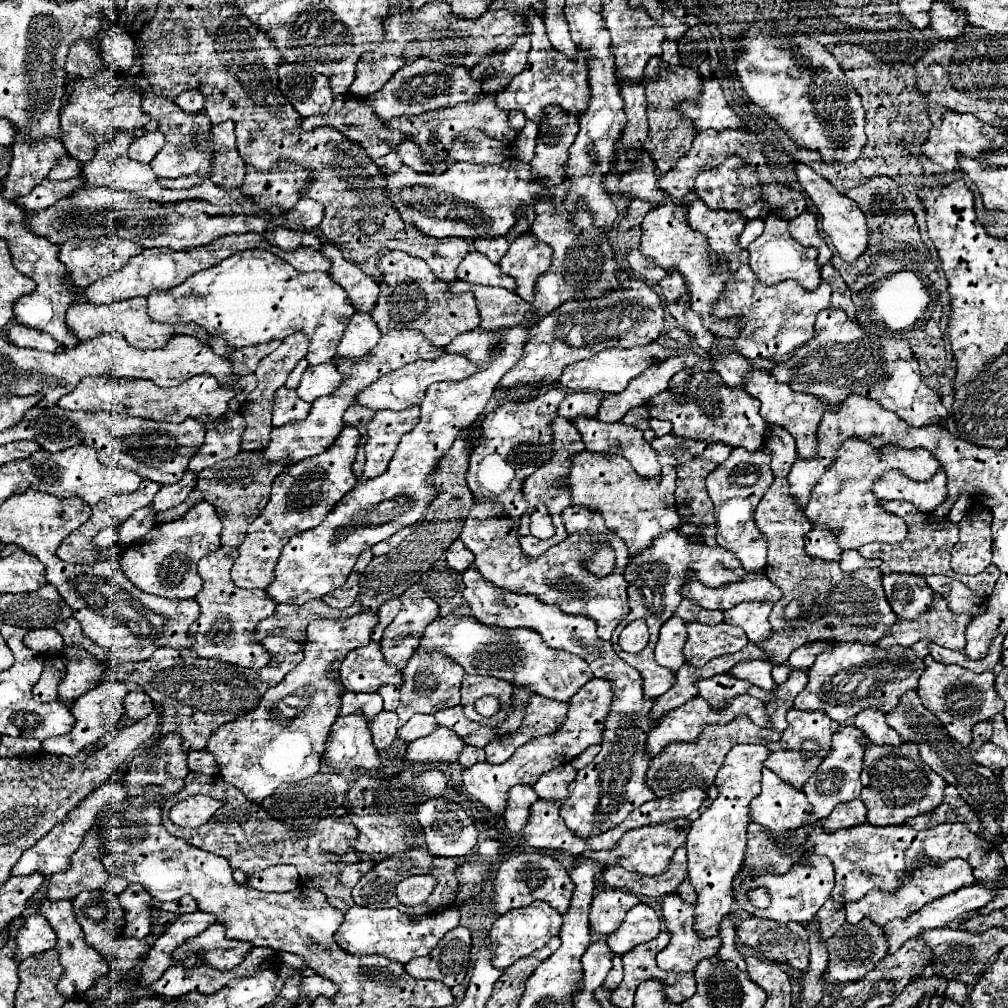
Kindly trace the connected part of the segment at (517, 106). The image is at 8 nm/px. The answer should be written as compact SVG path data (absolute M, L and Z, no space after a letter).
M546 48L540 52L528 54L528 64L524 72L512 78L512 82L496 96L498 108L510 112L510 110L522 110L526 118L534 122L544 122L545 116L542 110L548 105L562 106L566 112L572 112L574 116L580 116L584 108L588 108L588 100L592 98L592 92L588 88L588 66L586 66L586 52L578 50L578 58L572 60L558 52L556 48Z

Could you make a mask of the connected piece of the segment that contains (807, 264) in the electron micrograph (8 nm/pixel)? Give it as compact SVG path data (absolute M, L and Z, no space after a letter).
M769 213L765 218L764 232L748 246L750 252L750 266L752 272L756 274L756 278L762 284L776 284L782 280L796 280L798 284L802 284L808 290L814 290L822 278L820 278L820 266L816 262L818 252L816 248L806 248L802 244L798 244L789 232L788 221L780 218L774 213Z

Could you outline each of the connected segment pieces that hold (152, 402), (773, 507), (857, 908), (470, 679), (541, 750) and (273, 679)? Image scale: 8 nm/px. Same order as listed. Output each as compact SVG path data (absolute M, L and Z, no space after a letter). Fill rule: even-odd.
M200 374L194 376L180 386L160 388L148 380L132 380L132 378L110 378L110 376L88 376L82 380L70 394L62 396L58 406L66 410L84 410L84 412L118 412L140 416L156 422L174 422L180 424L188 418L200 420L200 424L208 424L222 416L228 410L228 402L236 396L236 390L226 390L218 384L214 376Z
M774 478L772 486L766 490L766 494L762 496L762 500L754 510L754 522L760 528L760 532L768 538L766 576L784 594L782 600L778 600L770 612L770 624L774 628L774 636L758 644L768 656L772 656L774 664L784 664L790 652L794 648L800 648L806 642L860 640L866 644L876 644L884 636L892 634L892 626L896 624L898 616L892 612L884 596L882 572L878 568L844 574L838 562L826 562L826 560L816 560L812 556L806 556L804 536L812 528L812 524L808 522L802 508L798 506L798 500L788 492L788 480ZM792 600L800 600L804 608L804 616L800 616L800 620L788 620L784 616L784 608ZM816 604L820 604L822 616L816 622L812 622L810 612Z
M956 858L956 860L948 860L946 864L930 864L930 866L924 866L920 870L914 870L912 874L904 874L904 884L902 888L898 888L896 892L880 892L880 890L872 890L864 896L864 900L858 900L858 902L848 902L844 908L846 908L846 920L850 924L858 924L860 920L864 920L864 916L868 916L874 924L880 924L880 926L886 926L890 920L894 918L908 918L912 912L920 910L924 904L940 898L940 896L946 896L946 894L952 894L964 886L970 886L974 882L974 876L972 876L972 868L968 862Z
M466 676L462 680L460 686L460 694L462 694L462 702L464 704L464 714L466 718L486 724L486 726L494 726L500 724L508 714L510 708L510 700L512 700L512 686L500 678L484 678L484 676ZM480 696L496 696L500 700L500 711L494 716L484 718L476 712L476 700L480 700Z
M592 678L576 696L570 700L570 712L566 716L566 722L562 724L562 730L558 730L554 736L540 736L524 746L516 748L510 760L504 764L490 764L482 762L472 768L466 768L462 774L464 788L468 794L478 798L488 810L494 814L504 814L506 800L508 800L508 790L516 784L534 784L540 774L560 766L562 762L572 762L580 752L584 752L592 744L602 744L602 734L604 734L604 720L608 718L608 712L612 708L612 684L608 680Z
M266 636L262 640L264 648L274 656L272 662L262 670L240 668L216 660L204 660L192 654L190 650L176 650L176 648L158 648L152 658L142 662L108 662L106 664L106 680L120 680L142 686L142 690L152 698L154 706L160 710L160 736L168 732L180 732L184 740L184 750L204 750L210 732L228 724L256 708L260 696L276 684L284 680L288 672L292 672L300 660L302 650L298 643L284 636Z

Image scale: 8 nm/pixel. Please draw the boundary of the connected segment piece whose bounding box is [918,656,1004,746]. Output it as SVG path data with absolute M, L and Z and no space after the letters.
M930 656L926 658L926 668L920 676L918 696L924 702L924 706L930 712L934 712L934 716L944 724L946 732L962 746L970 744L972 726L976 722L988 720L994 714L1000 714L1004 708L1004 700L994 690L994 672L974 674L960 666L952 666L952 664L946 666L946 664L934 662Z

